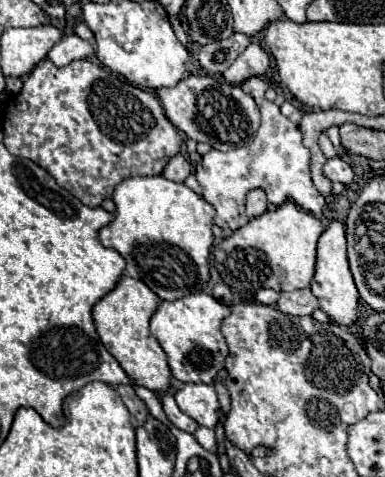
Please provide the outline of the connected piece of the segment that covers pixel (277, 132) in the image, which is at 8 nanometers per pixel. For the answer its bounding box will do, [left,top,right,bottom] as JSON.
[194,78,326,230]

